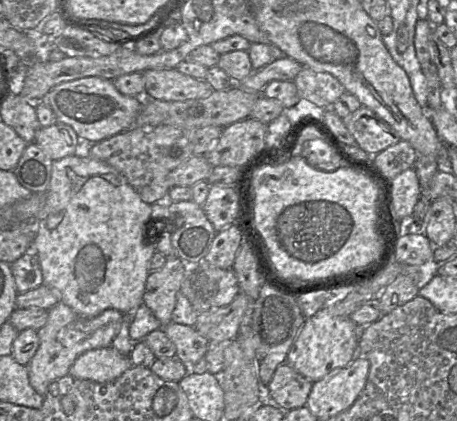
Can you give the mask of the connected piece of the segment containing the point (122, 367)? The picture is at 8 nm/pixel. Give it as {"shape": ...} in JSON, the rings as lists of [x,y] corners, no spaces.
{"shape":[[[113,346],[92,349],[81,354],[70,368],[69,375],[98,383],[117,379],[132,367],[129,355],[124,355]]]}

